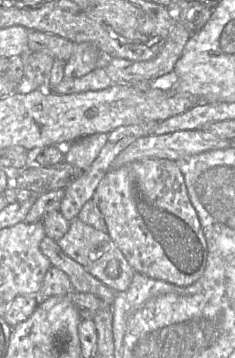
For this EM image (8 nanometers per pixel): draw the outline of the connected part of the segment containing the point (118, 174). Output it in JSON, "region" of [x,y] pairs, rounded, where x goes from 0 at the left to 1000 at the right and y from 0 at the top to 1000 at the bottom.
{"region":[[[626,444],[468,475],[417,514],[387,561],[417,578],[451,623],[455,654],[574,760],[749,799],[804,799],[855,777],[881,735],[881,679],[800,545],[783,492],[749,453]]]}

